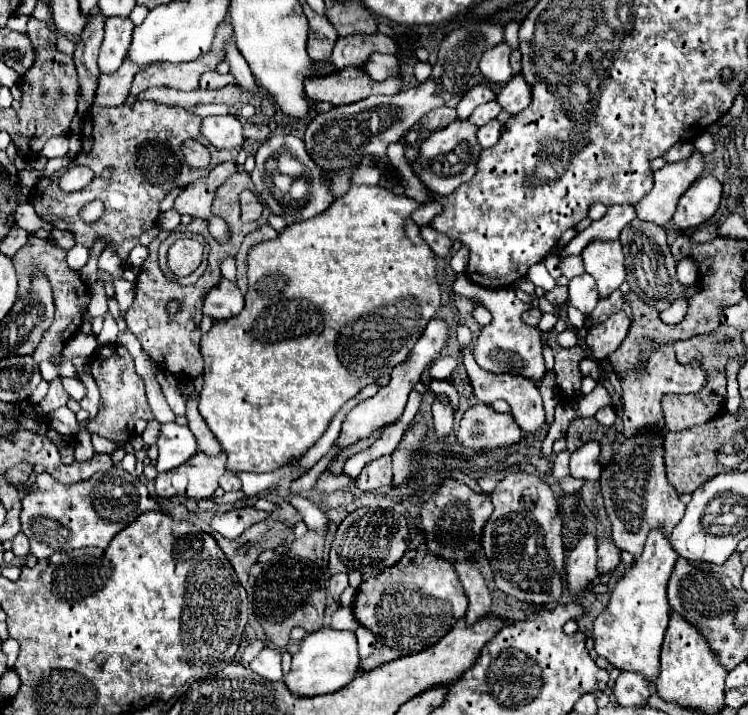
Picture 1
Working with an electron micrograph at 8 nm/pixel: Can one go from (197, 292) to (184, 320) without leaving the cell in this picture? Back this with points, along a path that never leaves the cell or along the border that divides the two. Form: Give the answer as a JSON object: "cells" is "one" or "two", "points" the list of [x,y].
{"cells":"one","points":[[188,306]]}

